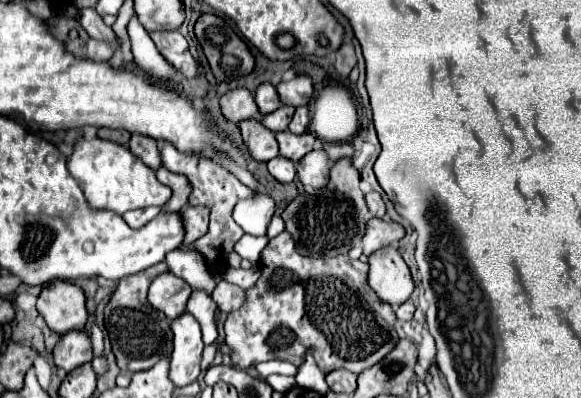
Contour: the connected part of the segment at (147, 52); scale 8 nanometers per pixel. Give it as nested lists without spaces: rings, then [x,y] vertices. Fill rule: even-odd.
[[[136,16],[128,24],[128,34],[132,42],[134,60],[146,74],[150,74],[156,80],[168,80],[170,76],[174,76],[176,70],[158,54],[152,38],[144,30],[144,26],[136,20]]]

